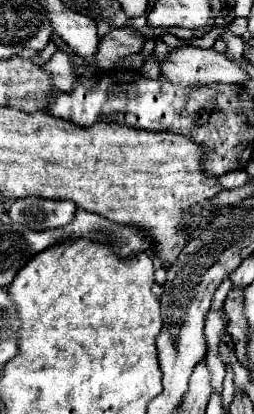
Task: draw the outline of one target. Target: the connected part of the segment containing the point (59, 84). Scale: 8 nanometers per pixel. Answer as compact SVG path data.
M57 51L45 65L43 69L53 77L53 85L55 89L59 91L71 91L73 89L73 83L77 79L77 71L75 71L75 65L71 63L69 55L65 51Z

